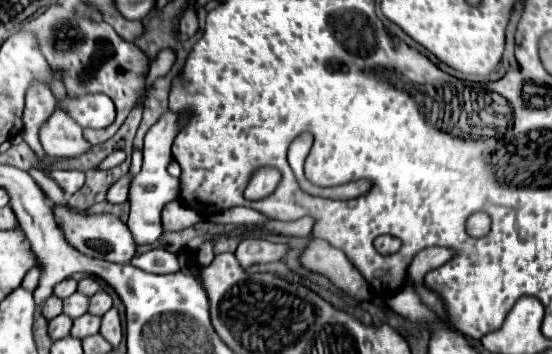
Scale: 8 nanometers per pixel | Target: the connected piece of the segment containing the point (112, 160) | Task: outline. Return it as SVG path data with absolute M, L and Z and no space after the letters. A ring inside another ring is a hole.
M116 150L116 152L112 152L100 166L98 166L98 170L108 170L108 168L114 168L114 166L118 166L118 164L122 164L126 159L126 153L122 152L122 150Z

